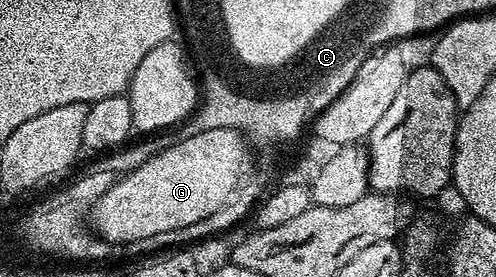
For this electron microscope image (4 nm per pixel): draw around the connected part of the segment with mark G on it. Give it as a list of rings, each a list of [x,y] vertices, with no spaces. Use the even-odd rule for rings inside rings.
[[[234,128],[209,129],[187,138],[186,141],[178,141],[162,149],[162,153],[150,156],[133,171],[119,176],[110,185],[110,189],[106,189],[102,197],[98,197],[96,206],[90,212],[91,218],[96,218],[95,234],[110,244],[127,245],[156,233],[184,229],[214,213],[223,212],[236,194],[240,175],[244,175],[244,167],[248,167],[248,151],[240,147],[240,139]]]

